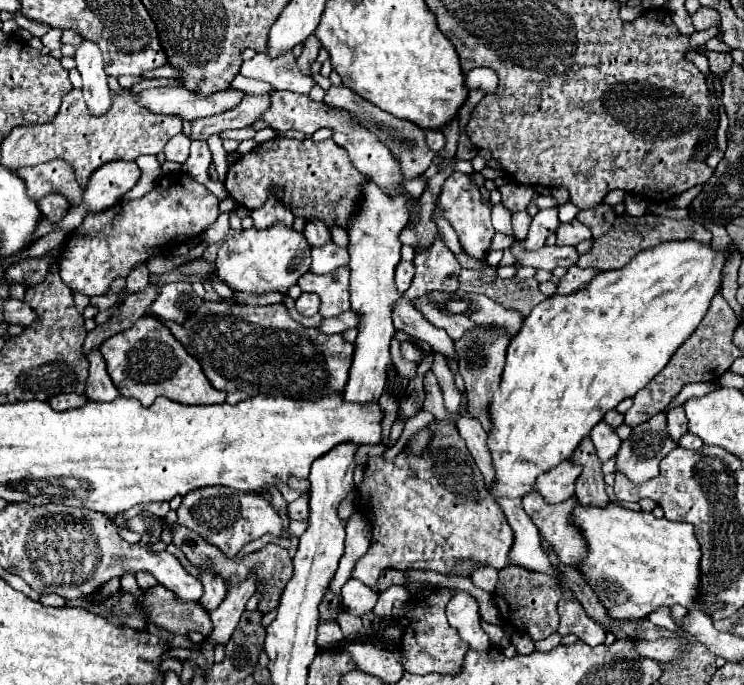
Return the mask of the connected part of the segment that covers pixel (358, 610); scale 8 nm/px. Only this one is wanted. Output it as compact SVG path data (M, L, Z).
M354 577L346 581L340 595L342 595L342 603L346 603L346 611L356 617L370 613L379 597L376 591L372 591L360 579L354 579Z

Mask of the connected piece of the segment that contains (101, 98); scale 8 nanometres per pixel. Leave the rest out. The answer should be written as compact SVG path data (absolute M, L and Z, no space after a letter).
M82 39L82 43L76 47L76 69L82 75L84 81L84 99L90 107L90 113L102 115L110 107L110 87L104 73L104 61L102 51L94 41Z

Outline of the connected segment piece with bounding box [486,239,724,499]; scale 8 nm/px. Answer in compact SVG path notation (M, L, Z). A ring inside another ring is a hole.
M670 241L670 243L662 243L656 245L652 249L646 249L642 253L636 255L634 261L628 261L622 269L614 269L614 271L602 271L598 273L588 285L584 285L582 289L578 289L572 295L552 295L548 299L544 299L542 303L538 303L530 315L524 319L518 335L514 335L510 339L508 345L508 353L506 353L506 367L502 373L502 381L498 391L494 393L492 401L490 401L490 423L492 429L488 433L488 441L486 445L490 447L490 457L492 457L492 467L496 473L494 479L494 487L490 489L492 497L522 497L528 495L530 491L536 489L536 477L540 473L546 473L552 469L552 465L562 463L564 459L568 459L574 453L574 447L578 447L582 443L582 439L586 439L590 435L590 431L594 429L596 423L602 421L604 413L610 409L616 409L616 405L620 401L624 401L626 397L634 397L638 389L642 389L674 355L674 351L680 347L680 343L684 343L694 329L700 325L702 317L708 311L710 299L718 293L720 289L720 275L722 275L722 265L724 265L724 253L716 253L712 251L710 245L704 243L696 243L696 241Z

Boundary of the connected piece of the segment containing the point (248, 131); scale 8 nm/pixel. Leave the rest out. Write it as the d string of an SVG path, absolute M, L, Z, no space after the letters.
M247 127L243 129L226 130L219 135L222 140L234 139L241 142L243 140L252 139L255 133L256 131L252 127Z

